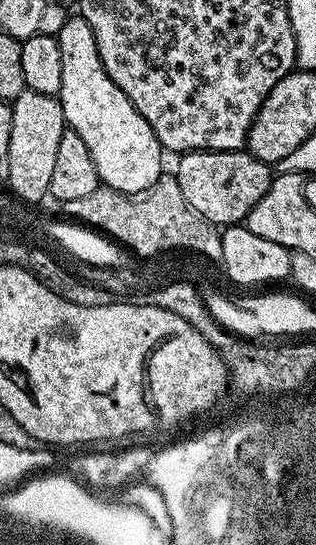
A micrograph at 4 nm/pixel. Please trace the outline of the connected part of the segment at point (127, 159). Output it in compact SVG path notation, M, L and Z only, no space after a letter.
M80 16L66 17L63 28L55 37L63 56L61 107L68 129L83 136L83 144L87 144L91 151L98 179L124 194L151 188L163 173L161 145L155 132L151 132L151 124L139 116L131 100L127 100L115 80L107 76L87 20Z

